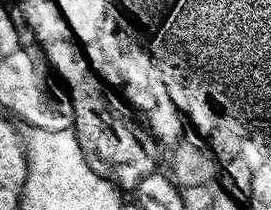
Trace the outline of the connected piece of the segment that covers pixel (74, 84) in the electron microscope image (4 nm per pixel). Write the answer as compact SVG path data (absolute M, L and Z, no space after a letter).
M75 41L53 43L50 47L49 62L53 70L59 75L72 97L74 115L76 121L74 130L78 137L78 145L82 145L82 157L86 157L86 165L98 173L106 181L110 181L117 189L135 189L146 177L157 170L160 159L161 144L157 143L156 136L152 134L147 126L139 123L137 112L126 102L125 96L120 95L96 72L94 64L88 60L88 55L83 46Z

